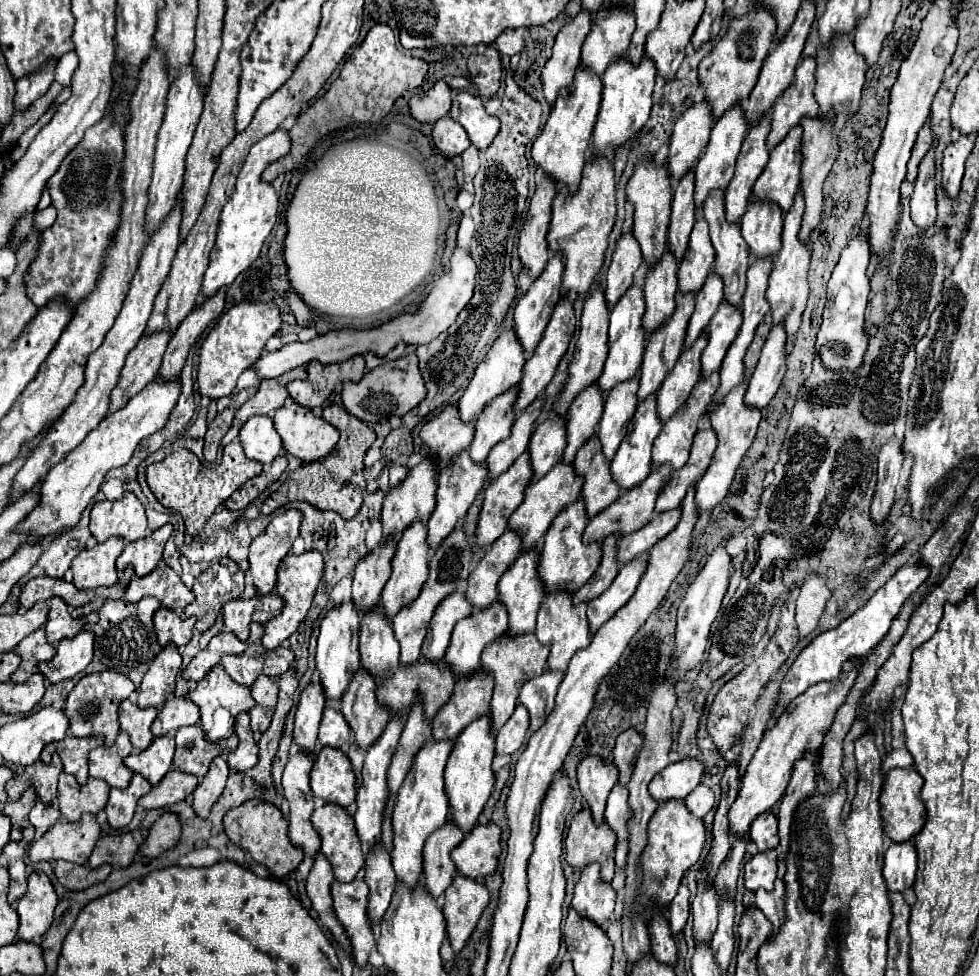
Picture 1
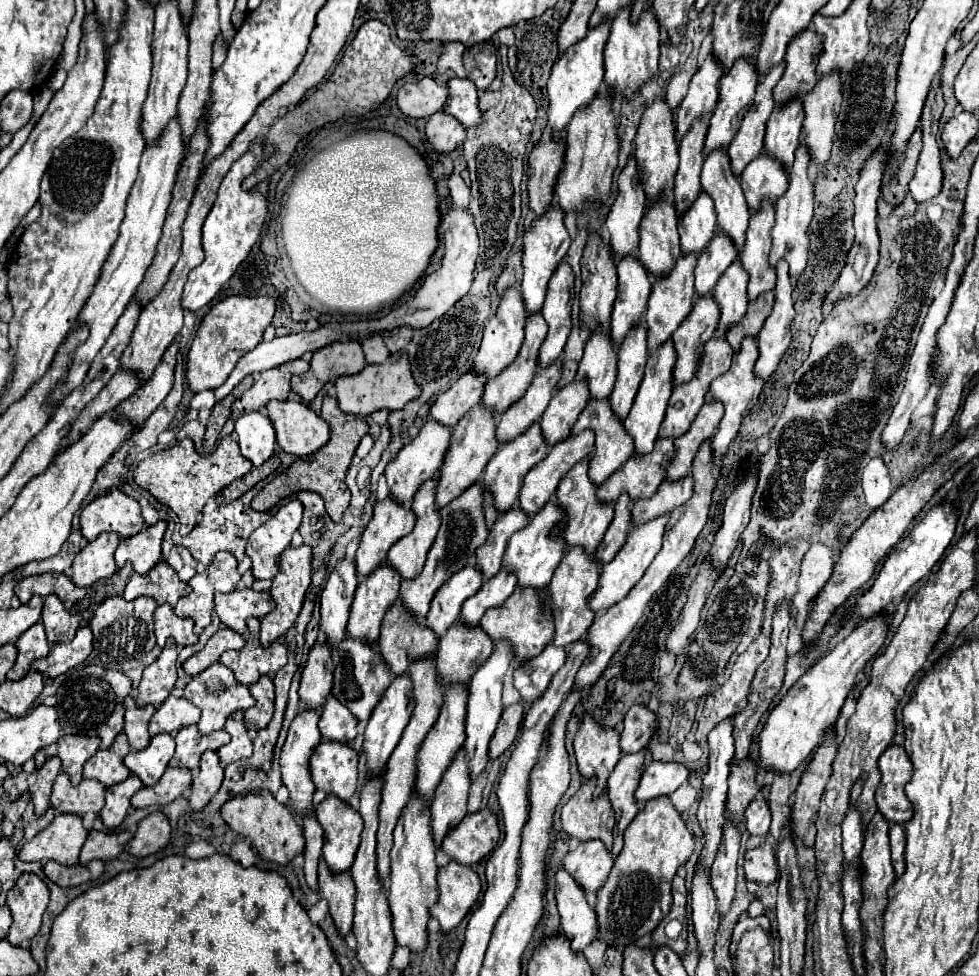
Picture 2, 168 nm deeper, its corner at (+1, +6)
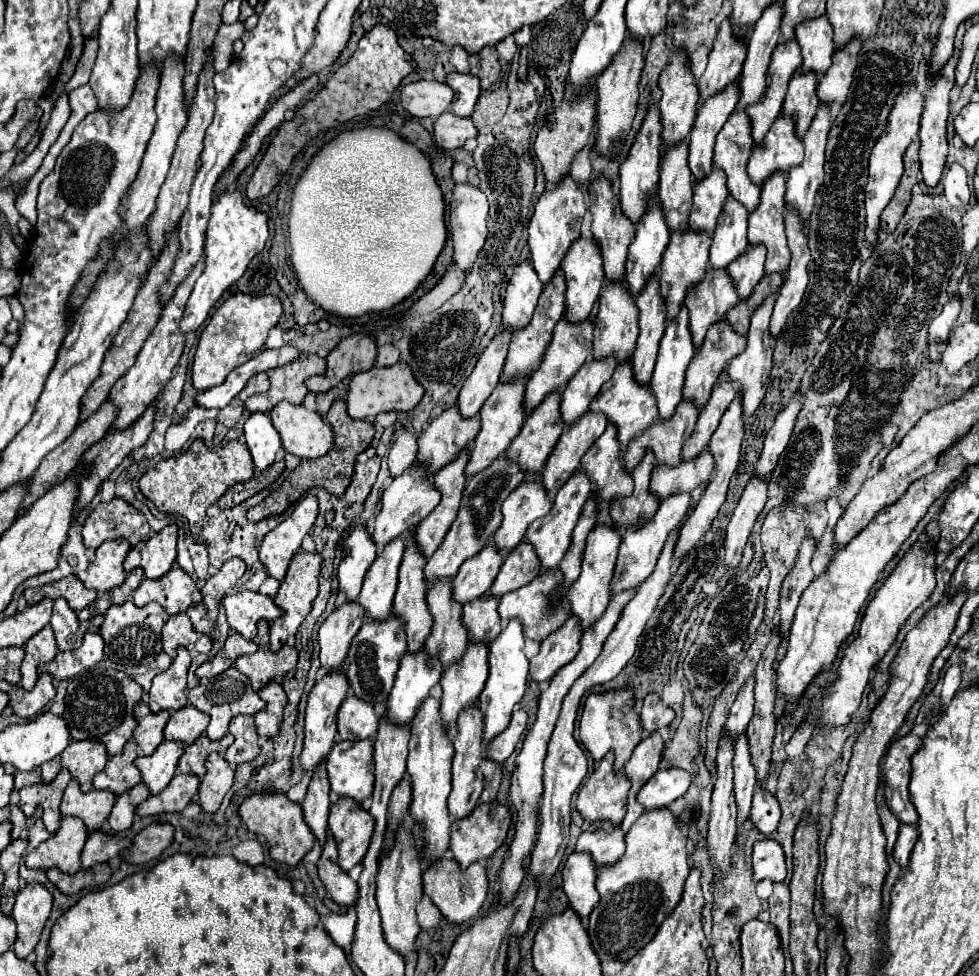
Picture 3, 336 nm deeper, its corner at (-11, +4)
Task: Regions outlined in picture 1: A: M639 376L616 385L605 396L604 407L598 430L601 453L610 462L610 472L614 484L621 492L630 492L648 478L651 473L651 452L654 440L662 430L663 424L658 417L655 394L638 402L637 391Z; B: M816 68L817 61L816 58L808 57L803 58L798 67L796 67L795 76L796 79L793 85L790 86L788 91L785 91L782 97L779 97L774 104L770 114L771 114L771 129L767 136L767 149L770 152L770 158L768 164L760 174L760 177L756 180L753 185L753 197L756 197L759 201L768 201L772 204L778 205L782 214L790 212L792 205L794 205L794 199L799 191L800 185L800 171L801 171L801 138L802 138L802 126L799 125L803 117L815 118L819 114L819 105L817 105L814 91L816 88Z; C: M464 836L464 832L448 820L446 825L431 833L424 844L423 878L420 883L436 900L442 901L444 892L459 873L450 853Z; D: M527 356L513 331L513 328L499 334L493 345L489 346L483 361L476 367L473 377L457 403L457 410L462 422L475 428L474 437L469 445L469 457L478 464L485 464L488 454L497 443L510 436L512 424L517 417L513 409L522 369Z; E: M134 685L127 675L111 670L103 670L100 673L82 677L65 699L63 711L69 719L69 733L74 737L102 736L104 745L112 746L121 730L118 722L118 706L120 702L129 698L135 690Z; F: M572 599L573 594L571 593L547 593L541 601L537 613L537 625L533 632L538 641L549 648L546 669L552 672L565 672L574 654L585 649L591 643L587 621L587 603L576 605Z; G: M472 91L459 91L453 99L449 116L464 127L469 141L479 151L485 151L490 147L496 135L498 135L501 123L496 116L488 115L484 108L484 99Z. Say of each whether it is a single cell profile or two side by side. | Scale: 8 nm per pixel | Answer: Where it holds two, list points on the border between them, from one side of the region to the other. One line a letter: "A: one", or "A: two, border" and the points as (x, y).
A: two, border (639, 402), (625, 432), (611, 462)
B: two, border (798, 125), (794, 126), (771, 152)
C: one
D: two, border (517, 386), (509, 388), (490, 400), (477, 417), (474, 426)
E: one
F: one
G: one

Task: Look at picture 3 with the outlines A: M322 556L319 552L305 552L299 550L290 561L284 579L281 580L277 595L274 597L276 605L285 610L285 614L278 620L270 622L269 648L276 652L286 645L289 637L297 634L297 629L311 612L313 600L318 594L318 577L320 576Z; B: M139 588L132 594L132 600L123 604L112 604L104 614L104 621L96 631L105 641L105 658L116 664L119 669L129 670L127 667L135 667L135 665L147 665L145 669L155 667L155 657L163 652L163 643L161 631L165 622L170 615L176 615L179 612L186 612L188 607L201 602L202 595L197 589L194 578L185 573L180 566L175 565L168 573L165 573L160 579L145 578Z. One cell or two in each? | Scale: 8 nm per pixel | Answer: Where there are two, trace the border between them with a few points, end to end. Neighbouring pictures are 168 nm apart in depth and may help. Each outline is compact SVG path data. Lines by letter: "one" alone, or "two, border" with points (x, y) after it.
A: one
B: two, border (132, 599), (137, 606), (142, 606), (149, 601), (155, 601), (169, 615)

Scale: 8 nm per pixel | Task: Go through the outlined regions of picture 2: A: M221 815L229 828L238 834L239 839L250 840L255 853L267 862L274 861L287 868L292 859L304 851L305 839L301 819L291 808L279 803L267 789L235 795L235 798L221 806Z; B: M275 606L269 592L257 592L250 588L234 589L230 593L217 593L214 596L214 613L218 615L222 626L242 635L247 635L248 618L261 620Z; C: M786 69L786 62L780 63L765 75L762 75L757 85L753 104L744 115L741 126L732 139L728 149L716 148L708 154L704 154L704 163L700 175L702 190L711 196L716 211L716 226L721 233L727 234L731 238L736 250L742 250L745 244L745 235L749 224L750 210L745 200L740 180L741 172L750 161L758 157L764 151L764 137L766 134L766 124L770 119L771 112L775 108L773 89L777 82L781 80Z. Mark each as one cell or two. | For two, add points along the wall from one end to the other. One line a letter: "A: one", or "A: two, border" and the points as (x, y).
A: one
B: one
C: two, border (726, 149), (730, 169), (737, 176)

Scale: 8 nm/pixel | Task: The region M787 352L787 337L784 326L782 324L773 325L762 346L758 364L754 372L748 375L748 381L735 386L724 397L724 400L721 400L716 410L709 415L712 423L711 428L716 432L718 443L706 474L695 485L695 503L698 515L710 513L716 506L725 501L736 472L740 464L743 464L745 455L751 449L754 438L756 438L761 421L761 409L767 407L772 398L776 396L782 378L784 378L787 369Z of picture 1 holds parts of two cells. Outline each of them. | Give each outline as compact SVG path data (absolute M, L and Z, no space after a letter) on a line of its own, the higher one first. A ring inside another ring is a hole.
M773 325L754 372L748 375L744 403L751 408L764 409L776 396L787 369L787 337L784 326Z
M748 381L735 386L724 397L724 400L721 400L716 410L709 415L710 422L712 423L711 428L716 432L718 443L716 452L714 452L714 458L712 458L712 463L709 464L706 474L695 485L695 503L698 515L710 513L716 506L719 506L720 503L725 501L729 487L735 479L736 472L740 464L743 464L745 455L751 449L754 438L756 438L758 426L761 421L761 410L748 407L744 403L743 399L747 388Z

